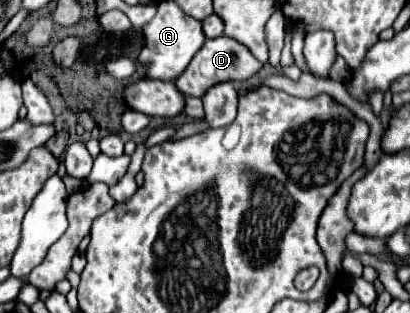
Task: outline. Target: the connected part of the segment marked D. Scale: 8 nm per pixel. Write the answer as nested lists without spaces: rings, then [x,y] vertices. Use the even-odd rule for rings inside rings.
[[[218,37],[218,39],[206,39],[200,47],[200,53],[190,61],[188,69],[174,81],[176,89],[180,89],[186,97],[202,97],[212,85],[222,81],[244,81],[252,77],[256,71],[260,71],[262,63],[238,41],[230,37]]]

